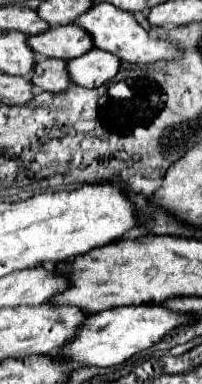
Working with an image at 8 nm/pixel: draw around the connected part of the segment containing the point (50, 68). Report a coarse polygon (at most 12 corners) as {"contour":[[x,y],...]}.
{"contour":[[38,58],[32,84],[46,92],[70,86],[66,62]]}

